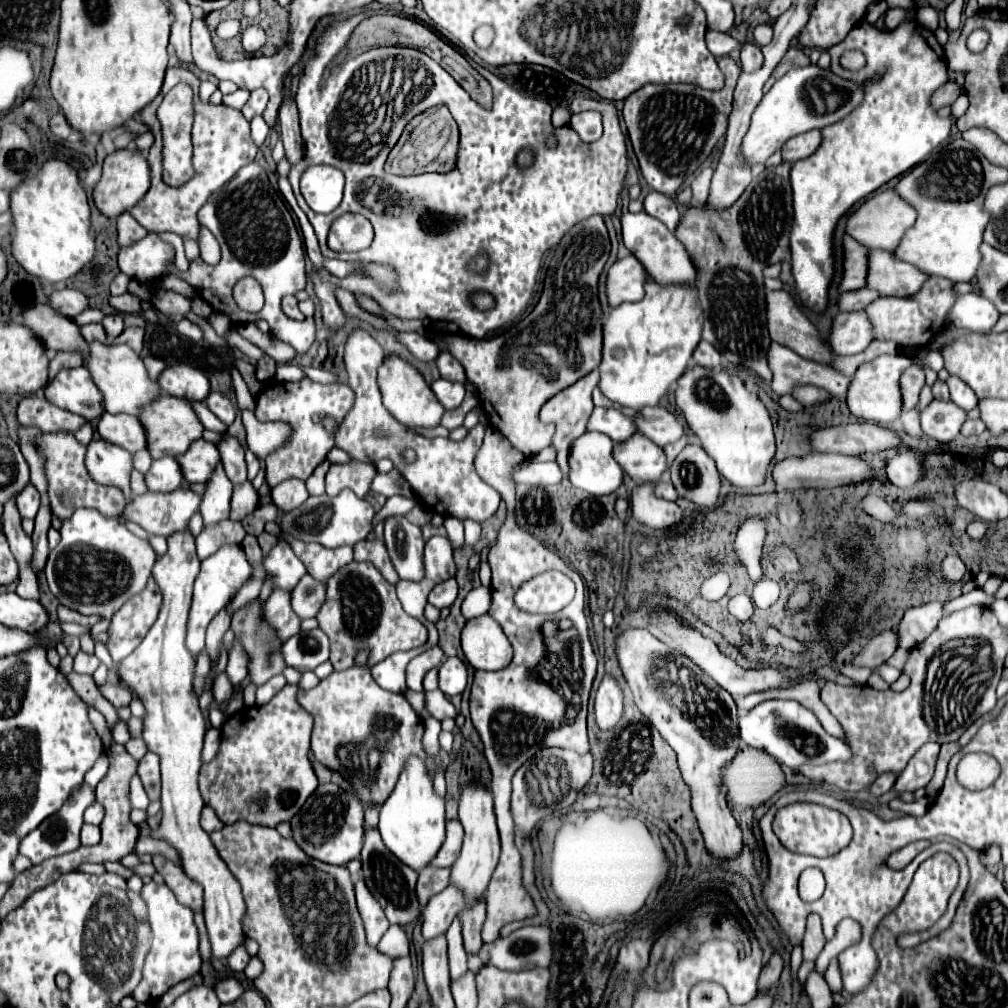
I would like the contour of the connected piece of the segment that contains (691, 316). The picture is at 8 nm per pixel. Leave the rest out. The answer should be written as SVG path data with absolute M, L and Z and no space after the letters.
M648 282L646 296L640 302L624 302L614 308L604 320L604 350L600 370L600 392L626 408L642 410L646 406L658 406L660 400L668 394L670 384L676 382L686 368L690 366L690 358L694 348L700 342L702 326L698 322L698 294L696 290L680 290L680 286L660 286L656 282Z

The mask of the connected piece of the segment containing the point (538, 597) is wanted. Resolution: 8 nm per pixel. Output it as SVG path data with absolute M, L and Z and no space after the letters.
M544 572L524 582L514 602L532 614L556 614L574 598L574 582L562 572Z

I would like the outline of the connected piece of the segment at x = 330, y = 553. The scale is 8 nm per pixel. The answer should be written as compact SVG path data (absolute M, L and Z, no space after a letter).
M288 538L288 542L292 542L292 548L296 550L298 558L302 558L302 562L306 564L308 574L324 584L340 568L352 562L352 546L340 546L336 550L330 550L320 544L306 544L294 538Z

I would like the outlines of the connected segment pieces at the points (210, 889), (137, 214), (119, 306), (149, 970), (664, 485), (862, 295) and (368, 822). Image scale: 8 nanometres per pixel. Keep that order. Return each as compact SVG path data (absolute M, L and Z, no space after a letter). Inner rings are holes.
M188 528L182 534L174 534L168 538L168 552L156 560L156 566L152 570L152 578L158 584L162 592L162 608L158 614L158 620L144 636L142 644L122 662L114 666L114 674L122 686L128 686L134 696L144 704L146 716L142 718L142 740L146 742L148 750L160 756L162 766L162 822L160 828L154 832L154 838L168 842L180 856L180 864L184 872L198 882L204 888L204 916L206 916L206 930L208 940L212 946L212 956L216 960L226 960L240 944L244 944L246 936L242 930L244 920L244 898L240 884L236 878L232 878L232 872L228 870L226 862L216 854L216 848L212 846L210 836L200 826L200 814L204 808L204 802L198 792L198 770L202 766L202 740L206 734L206 720L202 716L202 710L198 706L198 696L194 692L194 672L196 672L196 656L186 648L186 634L188 634L188 612L192 606L192 586L200 570L200 560L196 556L194 548L194 536L188 532Z
M184 66L168 68L162 92L142 110L142 120L152 128L154 134L154 146L148 152L148 160L152 162L152 186L144 194L144 198L130 210L130 214L148 230L148 232L174 232L182 238L192 238L198 242L200 238L200 222L196 218L196 212L200 206L208 200L208 196L224 186L242 166L252 162L256 158L258 146L254 144L250 136L250 122L244 118L244 114L236 108L230 108L226 104L212 104L210 100L200 100L200 78L190 72ZM176 82L188 82L194 88L194 126L192 126L192 144L194 144L194 168L196 176L178 188L170 188L162 182L162 126L156 118L156 108L160 106L162 98L168 94L168 90Z
M126 292L126 294L122 294L122 296L112 296L112 298L110 298L110 304L112 304L118 312L124 312L124 314L136 314L136 316L142 314L140 302L142 302L142 300L140 300L138 296L130 294L130 292Z
M156 882L144 884L140 896L148 908L152 944L150 944L150 952L148 952L144 968L142 968L142 980L136 986L136 990L132 992L132 998L136 1002L152 1004L168 988L172 988L178 982L200 972L200 966L202 966L200 952L198 952L200 934L198 934L198 928L192 920L192 910L188 906L182 906L166 884L156 884Z
M658 482L654 488L654 494L658 498L664 498L664 500L676 500L678 498L678 494L670 482Z
M864 288L864 290L854 290L854 292L844 292L840 296L840 310L842 312L856 312L856 310L864 310L870 302L874 302L876 298L880 298L880 294L876 290Z
M372 805L369 806L364 813L364 828L377 827L379 822L379 807Z

